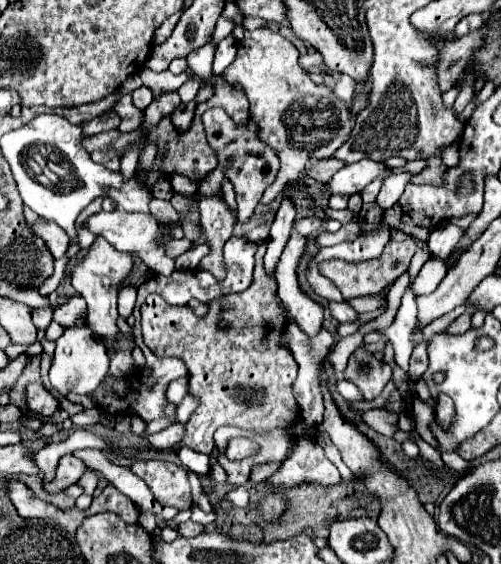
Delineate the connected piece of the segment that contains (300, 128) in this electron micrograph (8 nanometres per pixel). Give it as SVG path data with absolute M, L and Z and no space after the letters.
M260 27L256 31L246 31L244 39L238 43L236 59L224 69L222 77L230 85L236 85L236 83L242 85L242 89L248 95L248 101L250 101L250 121L256 123L258 137L266 145L270 145L276 151L278 159L280 159L278 177L268 187L270 189L270 197L262 197L260 199L262 205L272 203L286 189L288 181L304 179L304 181L308 181L308 185L314 183L314 181L304 177L306 161L310 157L316 157L316 159L332 157L346 143L346 139L348 139L348 135L352 131L352 115L350 115L350 109L346 107L346 101L338 99L326 85L316 85L310 79L310 75L298 65L298 49L288 39L284 39L280 33L274 33L272 29Z

